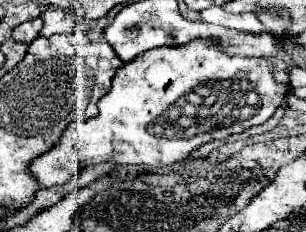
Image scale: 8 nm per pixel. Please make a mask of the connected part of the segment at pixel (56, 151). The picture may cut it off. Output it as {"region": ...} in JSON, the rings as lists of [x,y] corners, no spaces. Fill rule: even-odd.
{"region":[[[191,41],[183,47],[159,47],[145,51],[137,59],[125,63],[113,77],[111,91],[99,101],[99,115],[85,123],[69,123],[63,137],[47,153],[35,157],[29,165],[31,175],[41,189],[51,189],[69,181],[79,169],[97,163],[117,165],[151,165],[167,167],[185,159],[199,145],[225,139],[249,127],[263,125],[287,97],[287,87],[279,85],[271,75],[267,59],[229,57],[217,49],[213,41]]]}

